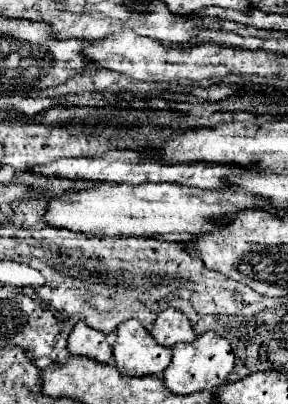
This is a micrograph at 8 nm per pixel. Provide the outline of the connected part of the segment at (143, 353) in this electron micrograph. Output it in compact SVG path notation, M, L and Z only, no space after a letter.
M126 320L116 328L116 368L124 376L162 376L170 366L172 350L160 346L138 320Z

